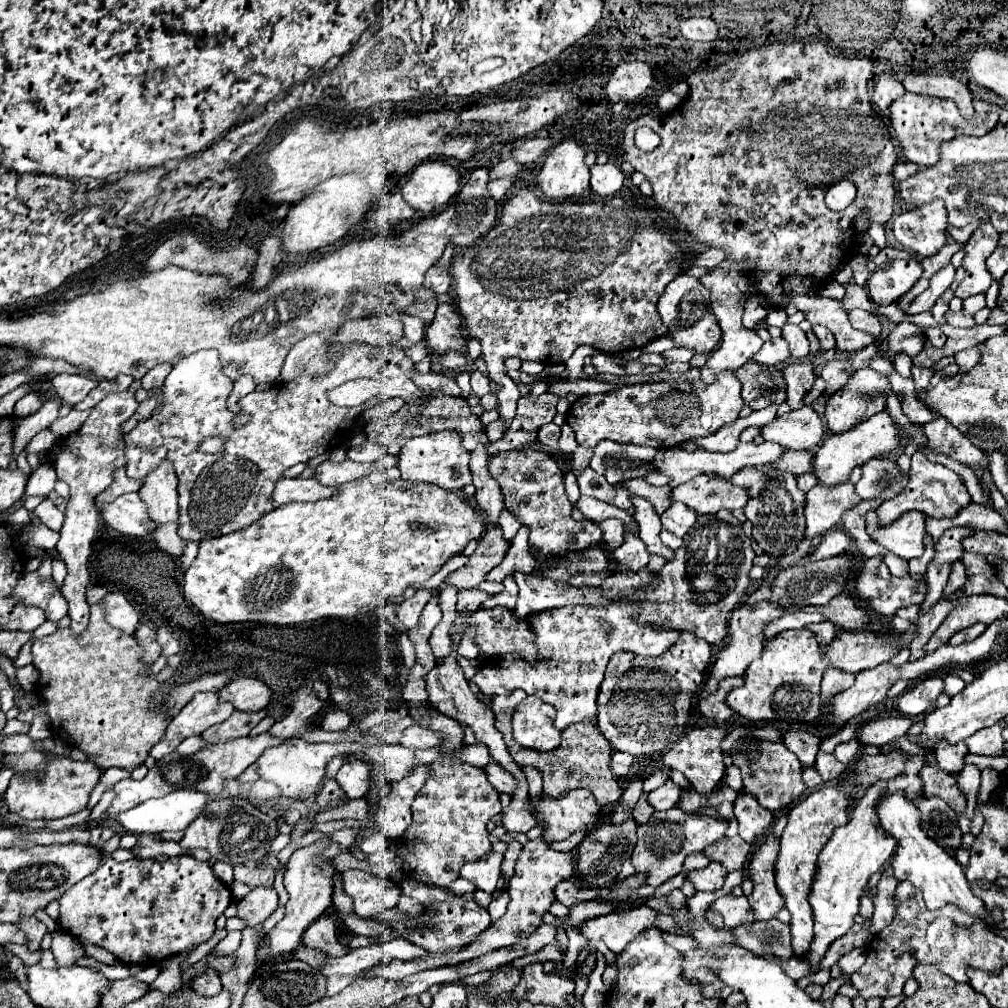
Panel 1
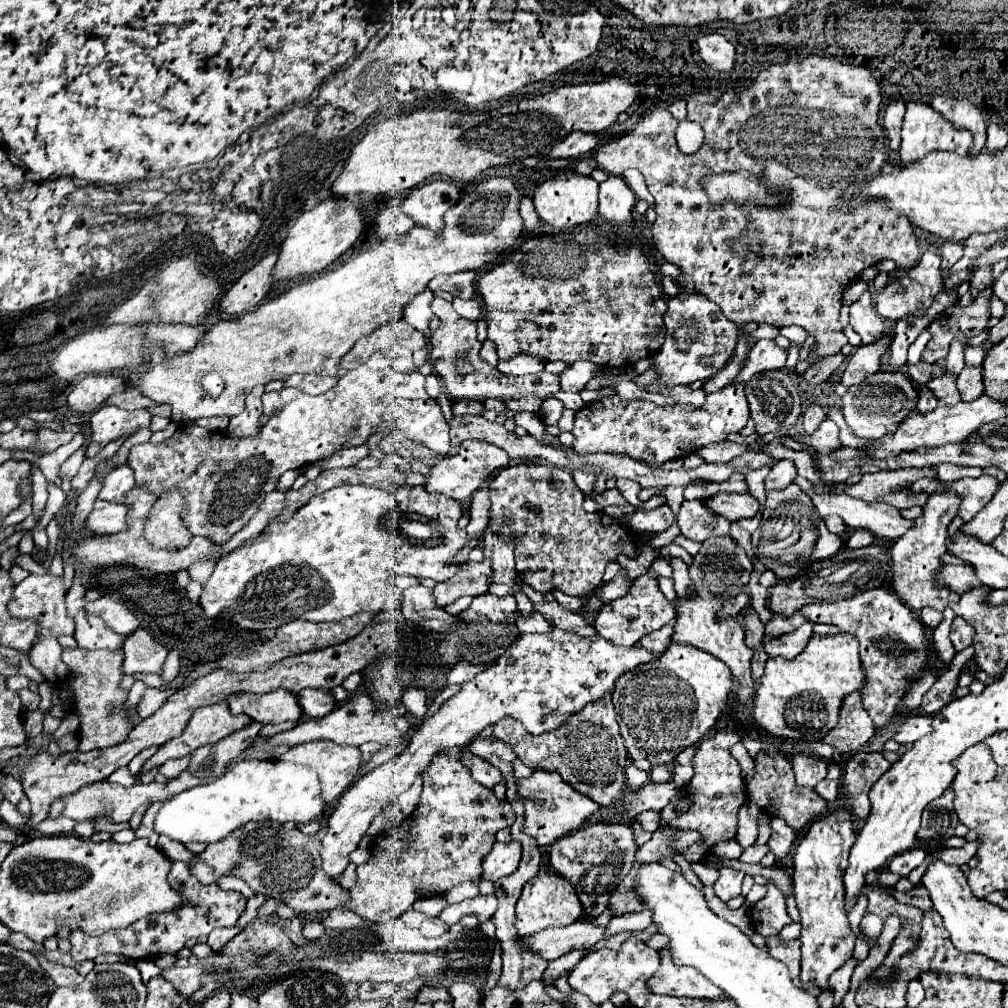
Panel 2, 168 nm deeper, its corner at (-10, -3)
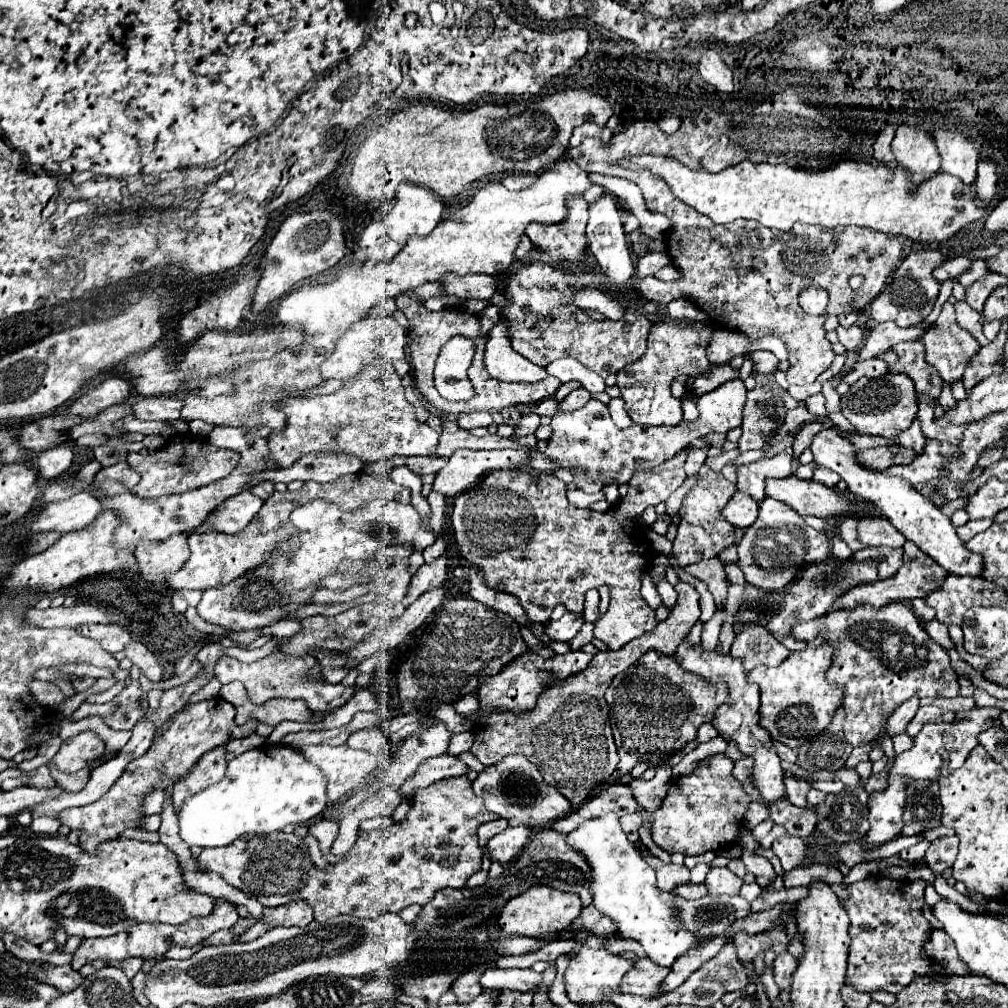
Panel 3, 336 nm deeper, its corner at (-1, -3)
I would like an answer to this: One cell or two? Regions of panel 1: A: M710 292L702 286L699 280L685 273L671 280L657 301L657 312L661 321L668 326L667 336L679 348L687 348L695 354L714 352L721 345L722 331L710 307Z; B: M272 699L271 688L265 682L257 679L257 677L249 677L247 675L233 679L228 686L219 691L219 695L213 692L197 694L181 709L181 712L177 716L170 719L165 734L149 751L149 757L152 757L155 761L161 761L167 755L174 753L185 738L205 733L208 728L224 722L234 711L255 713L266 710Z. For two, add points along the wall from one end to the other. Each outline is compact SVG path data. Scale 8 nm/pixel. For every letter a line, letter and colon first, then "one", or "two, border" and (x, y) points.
A: one
B: two, border (218, 695), (217, 697), (222, 702), (228, 702), (235, 710)

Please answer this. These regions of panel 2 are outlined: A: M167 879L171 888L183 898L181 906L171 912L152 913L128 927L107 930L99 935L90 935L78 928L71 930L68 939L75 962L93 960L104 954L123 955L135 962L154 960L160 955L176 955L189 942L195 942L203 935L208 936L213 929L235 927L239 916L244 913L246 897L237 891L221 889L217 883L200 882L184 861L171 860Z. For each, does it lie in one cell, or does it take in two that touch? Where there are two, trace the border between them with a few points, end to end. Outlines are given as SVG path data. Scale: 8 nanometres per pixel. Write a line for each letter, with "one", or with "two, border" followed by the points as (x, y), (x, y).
A: one

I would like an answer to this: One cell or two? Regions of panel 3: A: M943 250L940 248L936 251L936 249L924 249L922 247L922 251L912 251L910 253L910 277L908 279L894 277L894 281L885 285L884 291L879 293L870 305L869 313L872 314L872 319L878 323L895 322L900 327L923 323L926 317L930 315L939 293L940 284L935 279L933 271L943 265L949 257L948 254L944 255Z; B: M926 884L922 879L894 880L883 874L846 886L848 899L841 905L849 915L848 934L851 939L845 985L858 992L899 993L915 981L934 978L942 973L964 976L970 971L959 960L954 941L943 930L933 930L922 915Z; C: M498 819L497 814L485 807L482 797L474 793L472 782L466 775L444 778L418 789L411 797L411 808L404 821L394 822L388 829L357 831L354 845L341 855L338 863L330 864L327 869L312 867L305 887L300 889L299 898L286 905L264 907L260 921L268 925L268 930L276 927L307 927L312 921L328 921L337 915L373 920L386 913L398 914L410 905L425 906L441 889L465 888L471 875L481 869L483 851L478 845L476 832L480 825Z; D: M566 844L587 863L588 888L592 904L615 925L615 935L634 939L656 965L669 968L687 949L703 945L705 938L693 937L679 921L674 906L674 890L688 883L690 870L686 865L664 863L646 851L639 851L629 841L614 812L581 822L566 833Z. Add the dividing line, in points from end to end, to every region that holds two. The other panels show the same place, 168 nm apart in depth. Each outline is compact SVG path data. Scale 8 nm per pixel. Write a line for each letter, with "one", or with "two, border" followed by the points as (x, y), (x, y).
A: one
B: two, border (933, 930), (929, 939), (923, 945), (923, 949), (936, 963), (940, 971)
C: two, border (299, 898), (309, 906), (315, 919)
D: two, border (639, 851), (640, 856), (655, 873), (656, 885), (660, 889), (673, 892)

